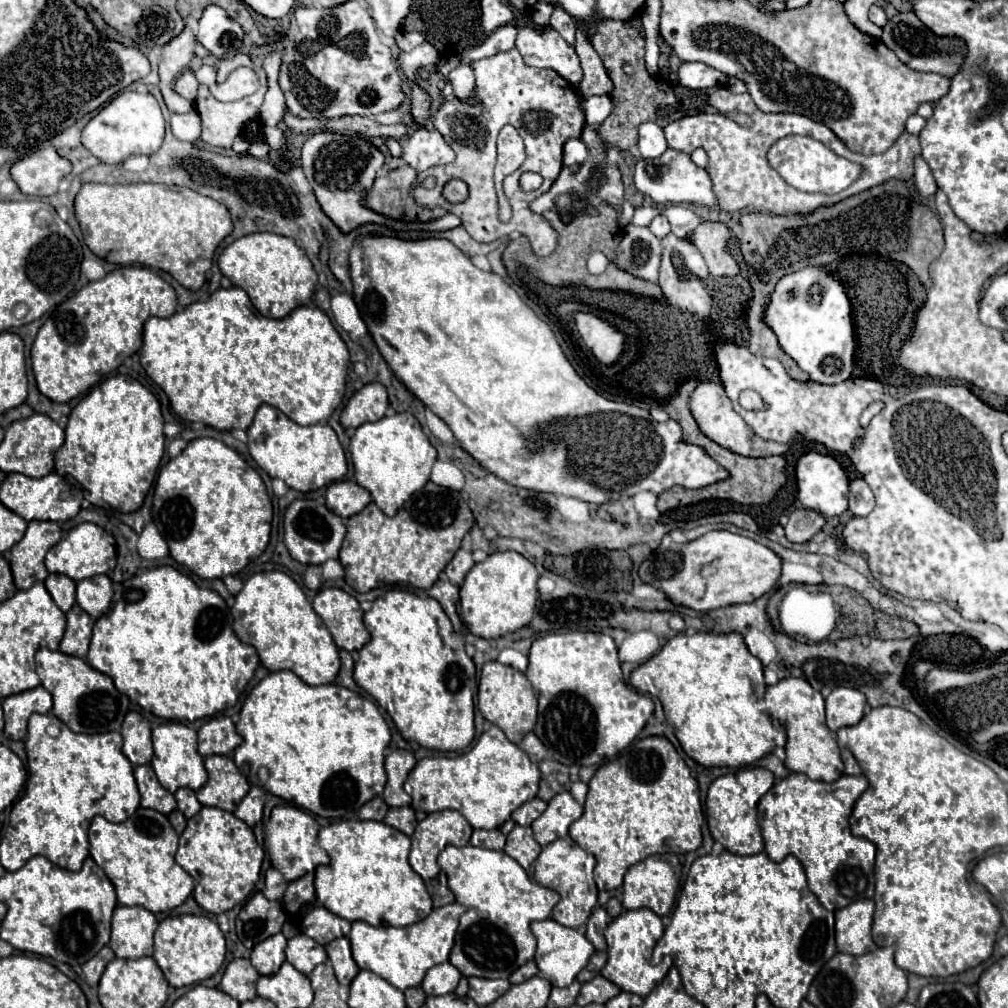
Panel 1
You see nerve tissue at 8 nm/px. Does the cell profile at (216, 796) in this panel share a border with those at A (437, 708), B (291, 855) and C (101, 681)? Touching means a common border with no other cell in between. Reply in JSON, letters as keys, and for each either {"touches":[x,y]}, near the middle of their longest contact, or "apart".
{"A":"apart","B":"apart","C":"apart"}

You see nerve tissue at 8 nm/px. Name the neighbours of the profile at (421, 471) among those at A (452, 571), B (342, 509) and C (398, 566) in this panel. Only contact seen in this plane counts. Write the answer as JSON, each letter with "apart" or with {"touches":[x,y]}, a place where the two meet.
{"A":"apart","B":{"touches":[363,487]},"C":{"touches":[400,507]}}

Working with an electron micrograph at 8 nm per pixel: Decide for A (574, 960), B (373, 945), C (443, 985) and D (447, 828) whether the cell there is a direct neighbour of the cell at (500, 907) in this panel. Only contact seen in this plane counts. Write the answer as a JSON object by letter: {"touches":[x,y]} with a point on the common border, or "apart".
{"A":{"touches":[534,934]},"B":{"touches":[457,927]},"C":{"touches":[456,967]},"D":{"touches":[444,848]}}

